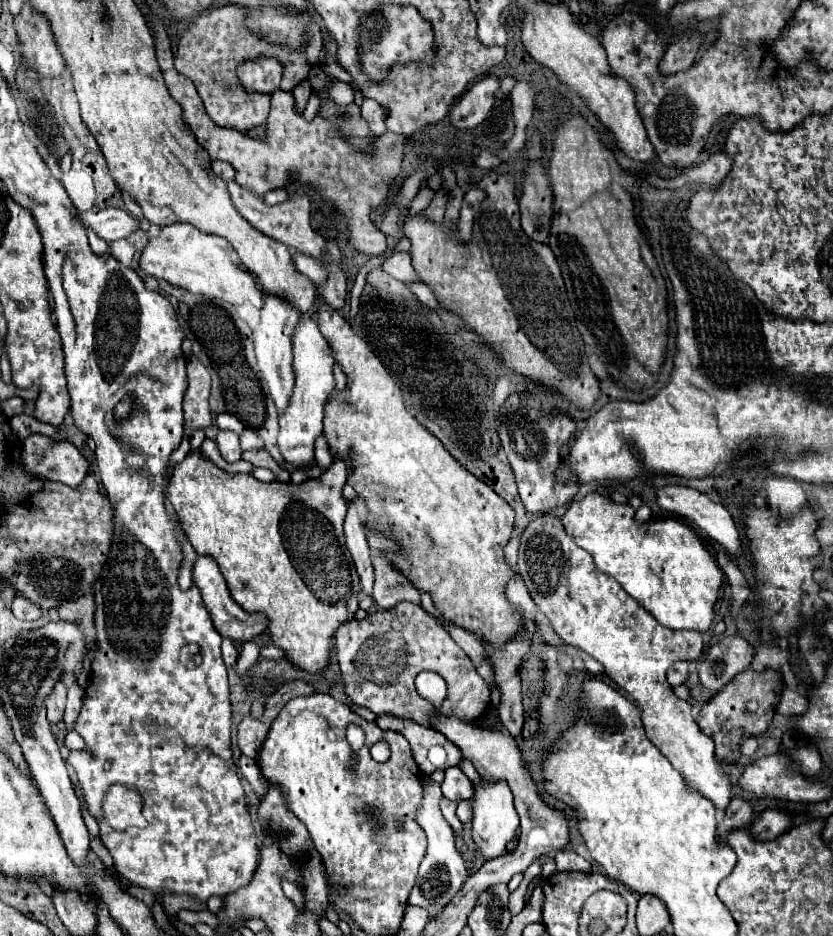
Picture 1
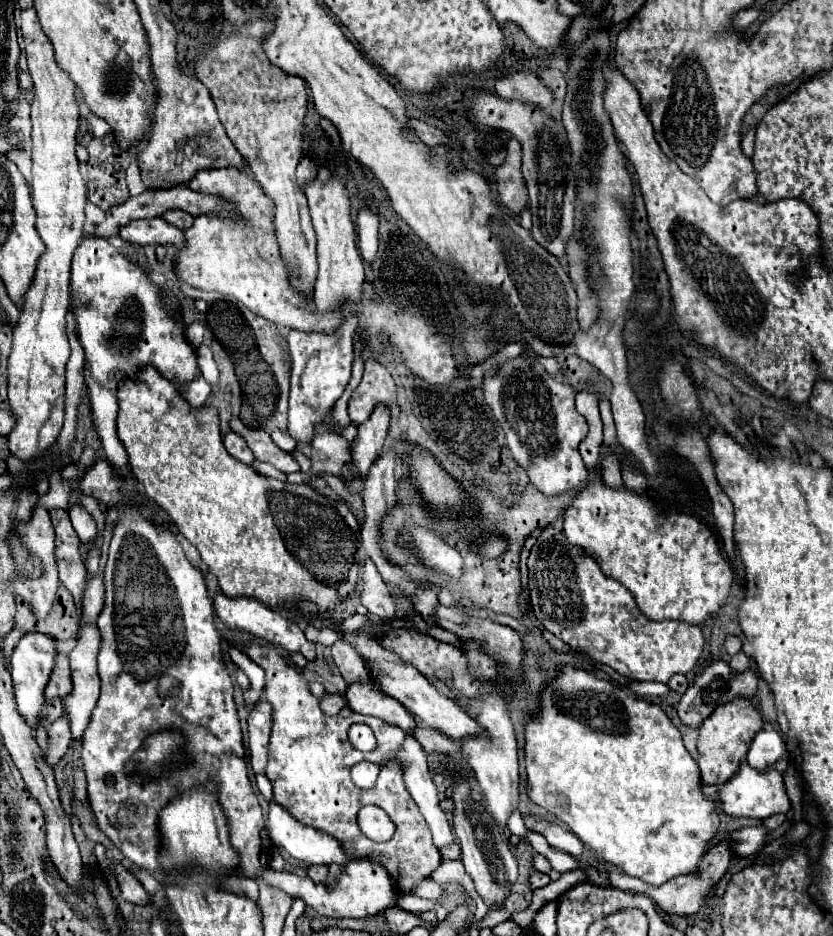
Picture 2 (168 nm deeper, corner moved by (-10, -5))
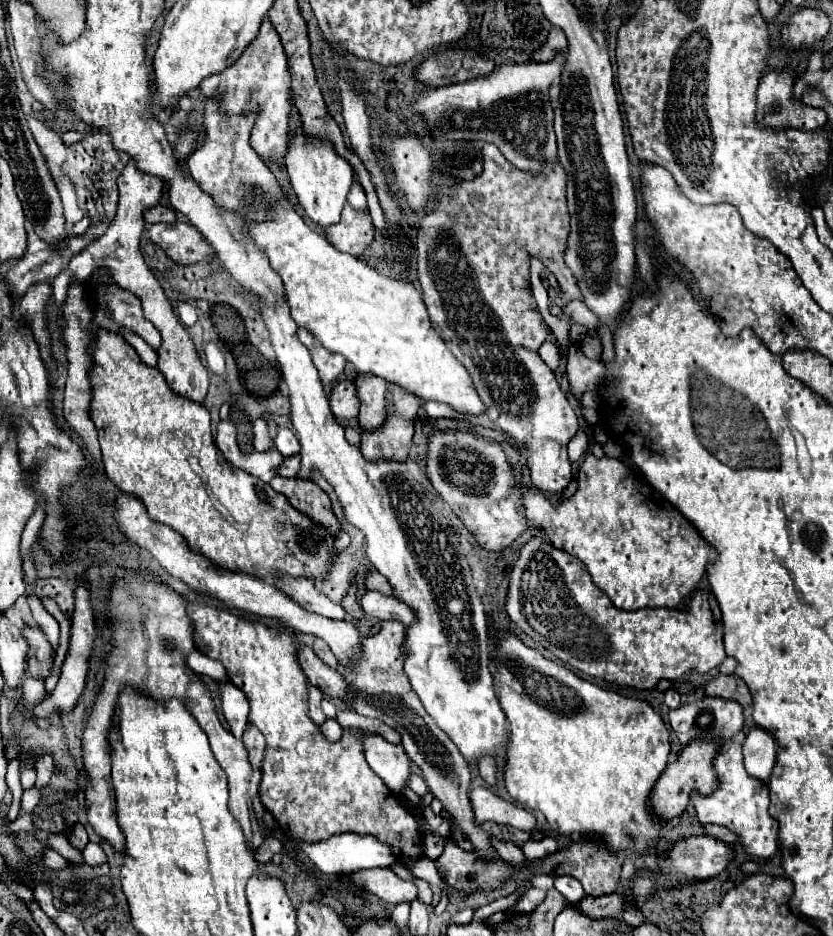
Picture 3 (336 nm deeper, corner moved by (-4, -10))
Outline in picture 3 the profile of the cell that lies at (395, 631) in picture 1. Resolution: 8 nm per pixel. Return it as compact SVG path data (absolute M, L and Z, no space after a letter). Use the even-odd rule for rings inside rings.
M314 639L314 645L312 645L312 649L314 649L314 653L328 665L328 667L332 667L332 669L338 669L338 665L336 665L336 657L334 657L334 653L328 649L328 645L322 641L322 639Z

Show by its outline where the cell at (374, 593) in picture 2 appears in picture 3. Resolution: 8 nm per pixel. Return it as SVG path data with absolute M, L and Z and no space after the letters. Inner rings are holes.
M384 621L380 633L364 639L364 657L360 657L360 665L356 669L344 669L342 677L348 683L348 699L344 703L364 717L374 717L394 727L402 737L402 747L410 761L422 771L422 777L428 789L436 799L442 801L444 809L452 815L452 825L460 829L468 841L476 847L480 857L496 857L496 851L490 845L490 835L474 825L474 813L470 809L468 787L470 787L470 769L456 745L448 739L448 735L432 721L426 709L420 705L408 677L404 677L404 625L396 621Z

